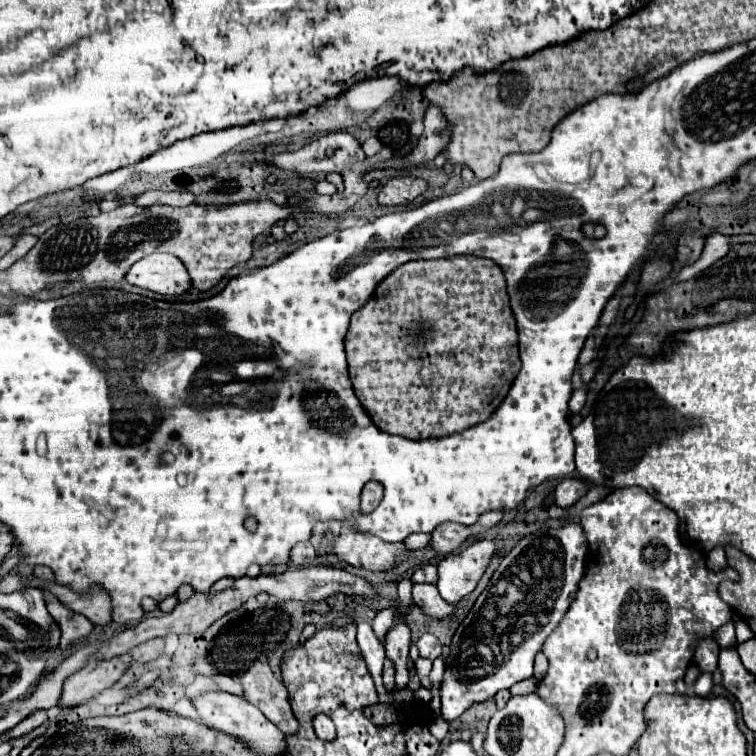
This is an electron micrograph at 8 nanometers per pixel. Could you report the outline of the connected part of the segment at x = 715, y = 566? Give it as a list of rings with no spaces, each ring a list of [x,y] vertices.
[[[712,550],[712,552],[708,554],[708,568],[710,568],[710,570],[722,570],[722,568],[726,568],[724,550]]]

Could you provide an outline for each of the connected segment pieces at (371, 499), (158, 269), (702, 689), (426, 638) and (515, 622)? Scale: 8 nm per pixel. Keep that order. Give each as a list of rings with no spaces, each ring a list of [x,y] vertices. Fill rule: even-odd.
[[[368,482],[362,488],[362,510],[372,512],[378,506],[378,502],[382,500],[382,492],[384,492],[384,488],[378,482]]]
[[[148,254],[138,260],[132,270],[128,270],[124,280],[128,284],[170,296],[178,296],[190,288],[190,276],[184,264],[172,254]]]
[[[700,674],[700,678],[696,680],[696,684],[694,684],[694,692],[696,694],[700,694],[700,696],[708,696],[710,694],[710,690],[712,690],[712,686],[714,686],[714,682],[712,682],[712,674]]]
[[[422,634],[422,636],[418,638],[416,646],[418,646],[422,658],[434,660],[434,658],[438,658],[438,656],[442,654],[442,646],[440,646],[440,642],[438,642],[438,638],[436,638],[434,634]]]
[[[568,522],[558,528],[540,528],[524,536],[500,562],[494,576],[490,578],[484,592],[474,602],[468,616],[458,626],[452,638],[452,660],[446,664],[446,674],[440,686],[442,718],[456,720],[470,704],[494,698],[498,690],[510,688],[516,682],[532,676],[534,656],[542,650],[546,638],[556,630],[560,620],[566,616],[568,606],[576,598],[580,578],[584,576],[584,564],[588,554],[588,542],[578,522]]]

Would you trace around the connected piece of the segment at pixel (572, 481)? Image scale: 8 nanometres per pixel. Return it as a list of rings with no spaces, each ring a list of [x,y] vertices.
[[[564,478],[556,490],[554,490],[554,500],[556,500],[556,506],[560,508],[566,508],[570,506],[572,502],[580,500],[586,492],[590,490],[590,484],[580,480],[580,478]]]

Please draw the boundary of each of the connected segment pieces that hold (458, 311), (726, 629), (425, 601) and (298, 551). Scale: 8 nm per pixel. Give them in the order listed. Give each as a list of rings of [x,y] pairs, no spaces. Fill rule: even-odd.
[[[450,256],[450,258],[440,258],[440,260],[412,260],[402,266],[398,266],[392,274],[388,274],[372,294],[372,298],[352,314],[350,328],[346,334],[346,358],[348,358],[348,368],[350,368],[350,380],[356,392],[356,398],[360,404],[366,408],[370,414],[372,422],[388,434],[420,440],[420,438],[440,438],[448,436],[454,432],[462,432],[470,426],[476,426],[500,406],[500,402],[506,398],[518,370],[520,370],[520,358],[518,358],[518,330],[516,330],[516,320],[510,308],[510,298],[506,292],[506,278],[502,268],[488,260],[488,258],[478,258],[478,256]]]
[[[730,622],[730,624],[724,624],[721,626],[716,632],[714,632],[714,640],[717,640],[721,648],[727,648],[730,646],[736,648],[738,642],[736,642],[734,624]]]
[[[412,584],[412,598],[432,618],[446,618],[452,612],[452,606],[440,598],[434,584]]]
[[[300,542],[292,548],[292,562],[296,566],[310,566],[310,564],[318,564],[322,556],[314,550],[314,546],[310,542]]]

